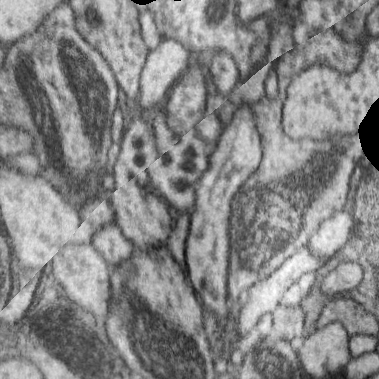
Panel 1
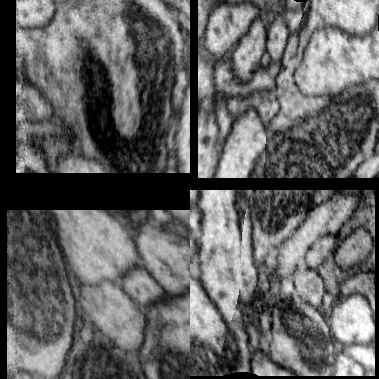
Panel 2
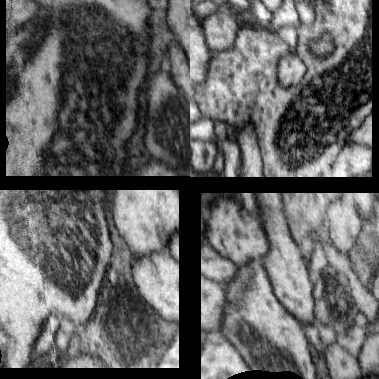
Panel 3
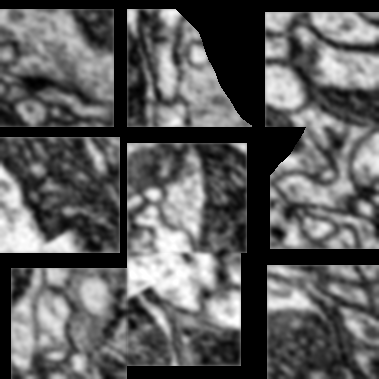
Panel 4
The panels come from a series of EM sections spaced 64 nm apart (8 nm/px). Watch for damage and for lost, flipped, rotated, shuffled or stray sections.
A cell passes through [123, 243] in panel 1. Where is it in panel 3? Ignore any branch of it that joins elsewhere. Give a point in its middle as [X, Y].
[208, 264]

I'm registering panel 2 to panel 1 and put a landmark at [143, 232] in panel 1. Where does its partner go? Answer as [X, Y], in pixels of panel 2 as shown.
[165, 265]

